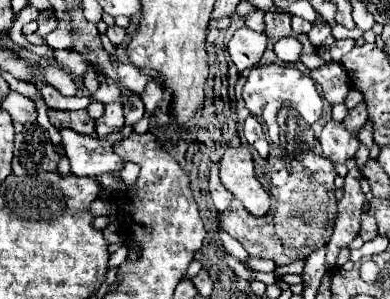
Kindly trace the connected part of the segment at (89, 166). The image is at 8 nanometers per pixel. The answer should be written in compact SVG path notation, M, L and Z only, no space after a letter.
M122 127L118 133L112 133L102 139L84 137L72 129L62 129L60 133L74 175L102 175L102 173L114 173L124 169L126 161L120 161L112 145L128 137L132 133L132 127Z

